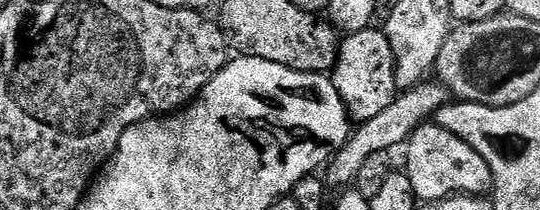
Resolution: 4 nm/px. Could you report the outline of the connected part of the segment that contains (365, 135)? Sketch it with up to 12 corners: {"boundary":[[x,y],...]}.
{"boundary":[[436,80],[398,93],[360,123],[327,166],[328,185],[360,179],[371,156],[404,147],[446,105]]}

